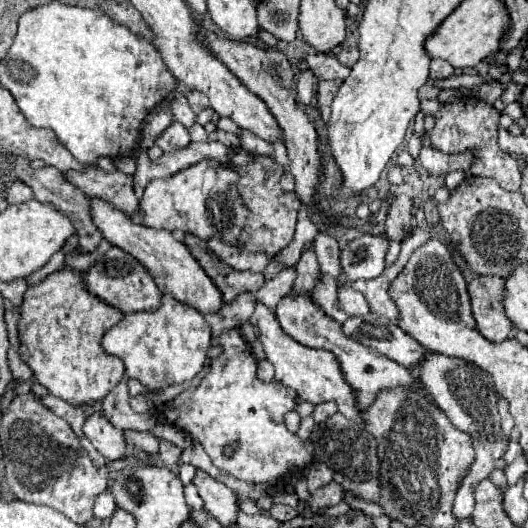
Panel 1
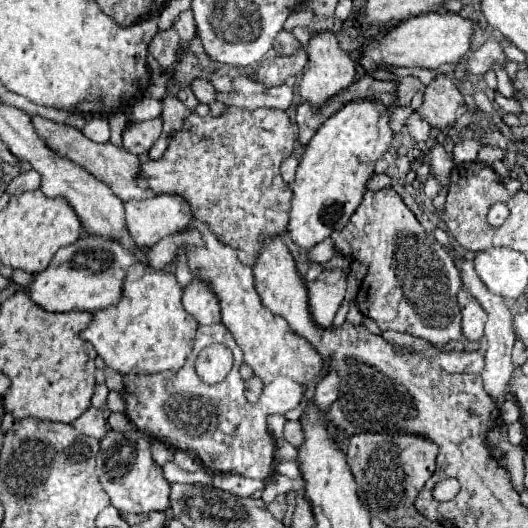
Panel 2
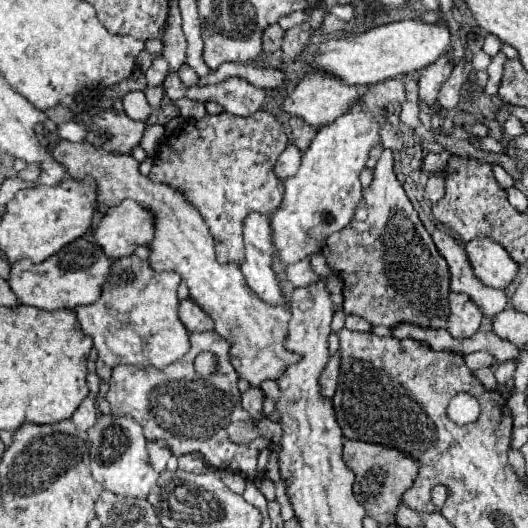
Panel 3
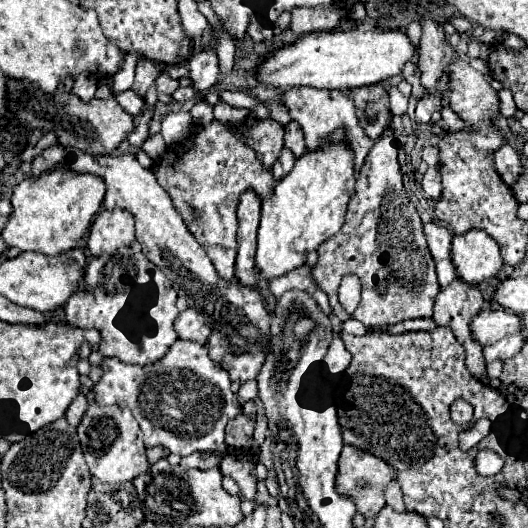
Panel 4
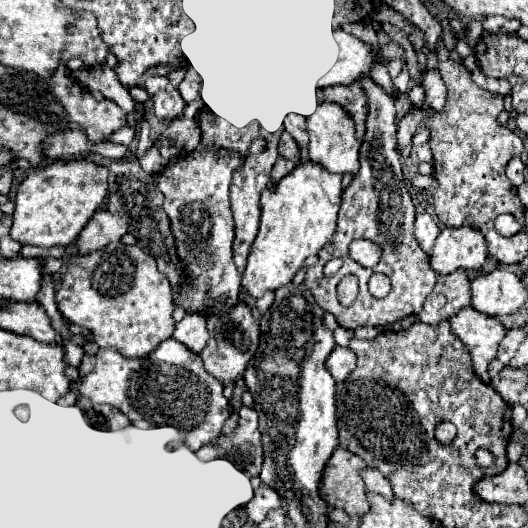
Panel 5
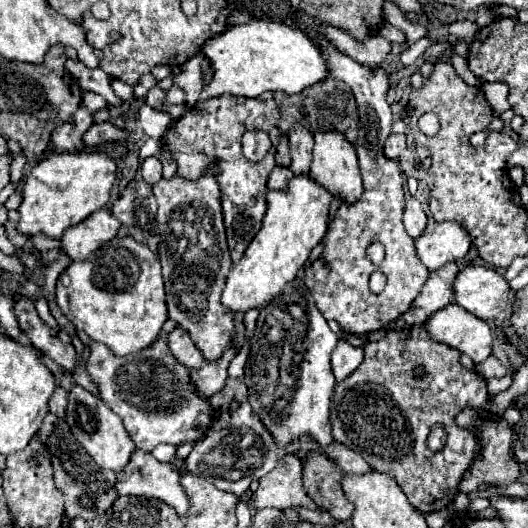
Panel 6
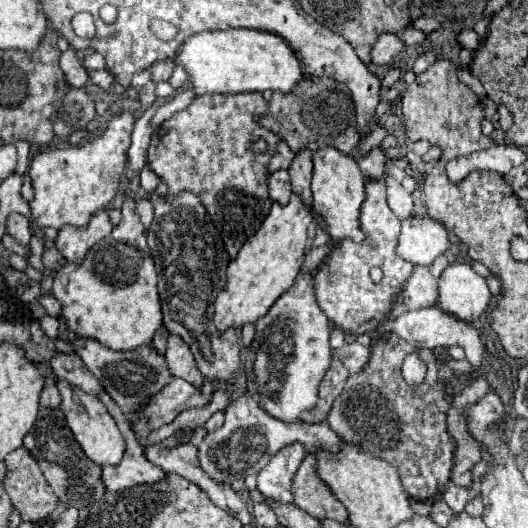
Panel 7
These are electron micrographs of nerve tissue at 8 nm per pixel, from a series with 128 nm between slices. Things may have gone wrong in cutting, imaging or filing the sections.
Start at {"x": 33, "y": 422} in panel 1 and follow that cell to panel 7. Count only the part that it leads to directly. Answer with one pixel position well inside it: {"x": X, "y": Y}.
{"x": 25, "y": 484}

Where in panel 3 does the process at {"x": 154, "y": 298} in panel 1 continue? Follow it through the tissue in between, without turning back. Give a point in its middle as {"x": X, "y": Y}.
{"x": 76, "y": 277}

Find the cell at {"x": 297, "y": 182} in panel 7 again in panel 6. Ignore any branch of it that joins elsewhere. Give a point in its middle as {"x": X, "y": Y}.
{"x": 301, "y": 141}

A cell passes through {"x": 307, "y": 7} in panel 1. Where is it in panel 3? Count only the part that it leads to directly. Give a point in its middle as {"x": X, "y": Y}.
{"x": 321, "y": 97}

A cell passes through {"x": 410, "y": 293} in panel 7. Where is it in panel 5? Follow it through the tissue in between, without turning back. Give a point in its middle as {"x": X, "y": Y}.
{"x": 452, "y": 294}

